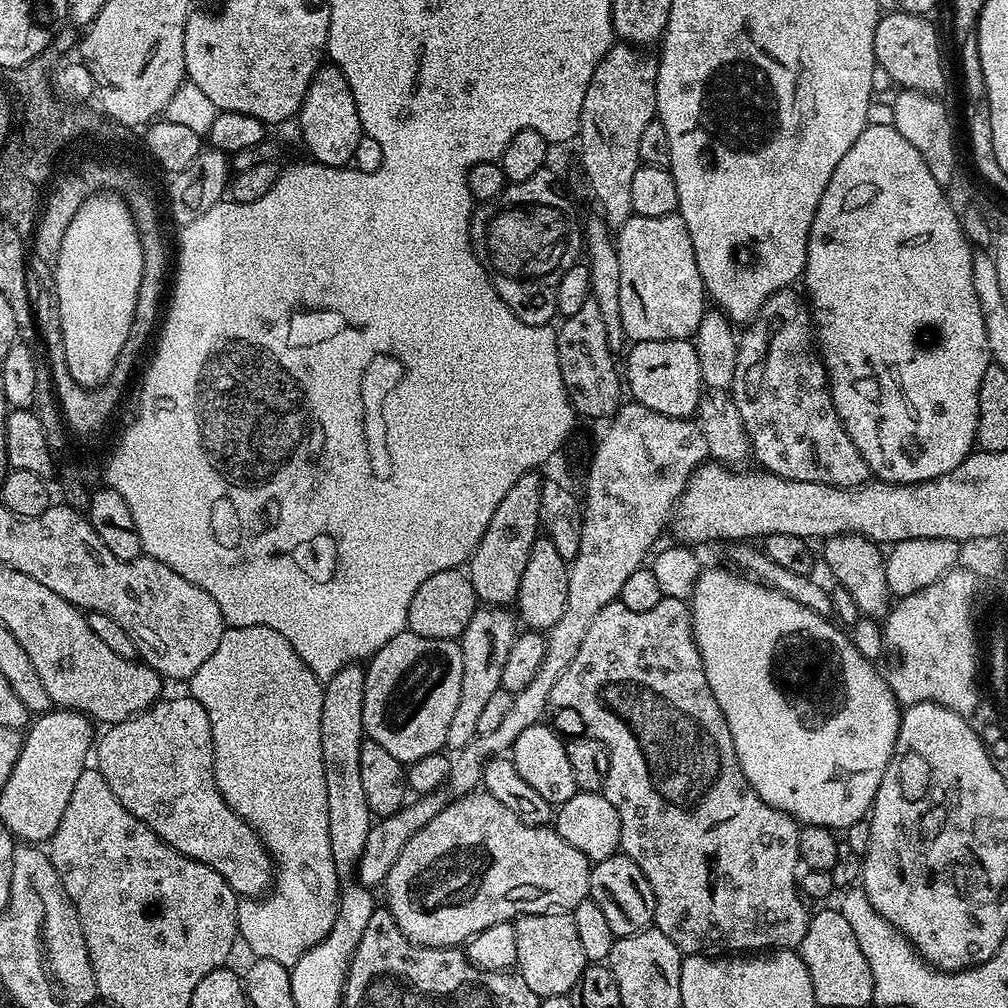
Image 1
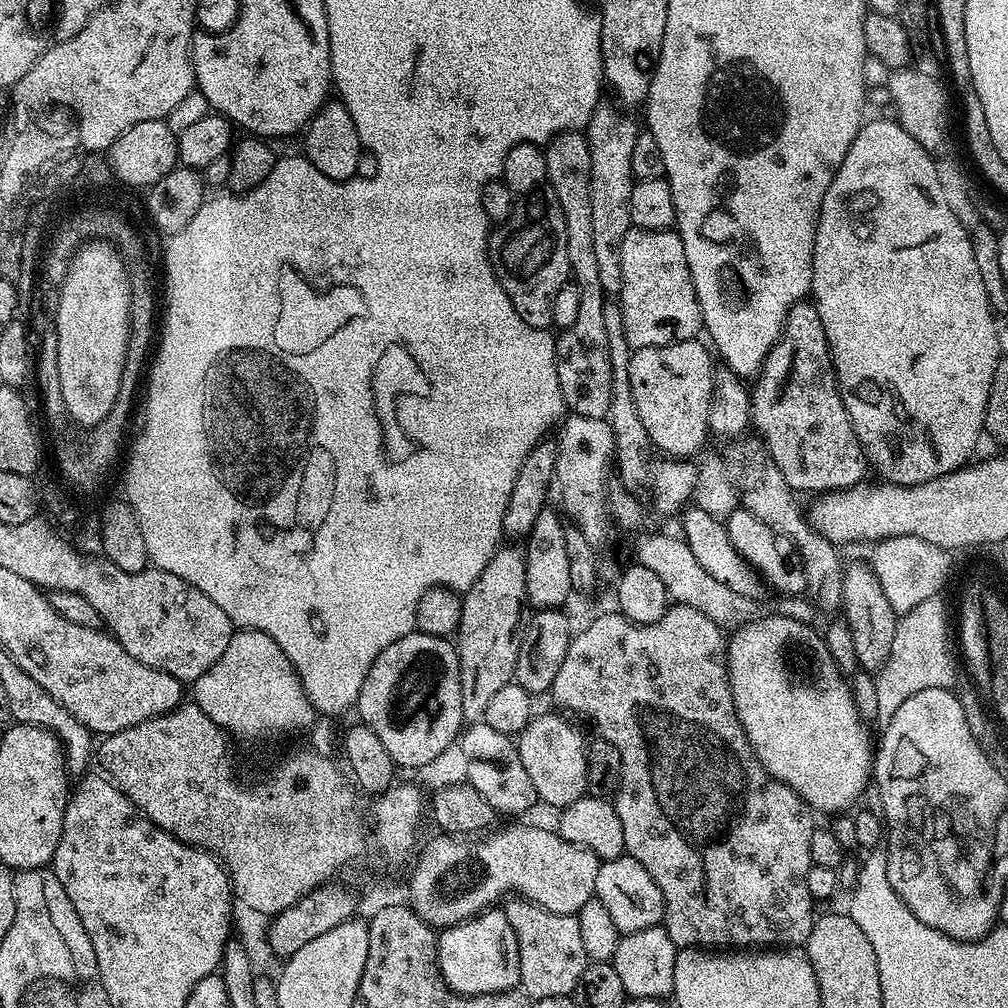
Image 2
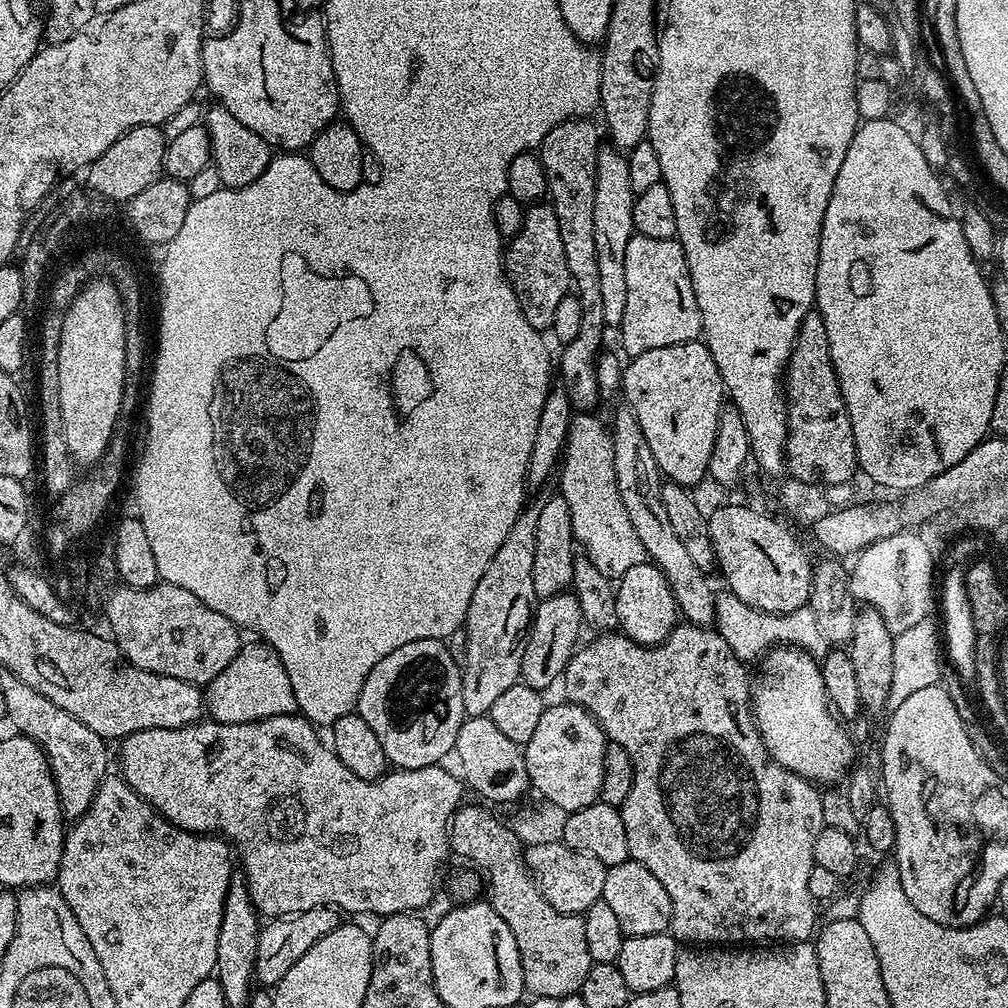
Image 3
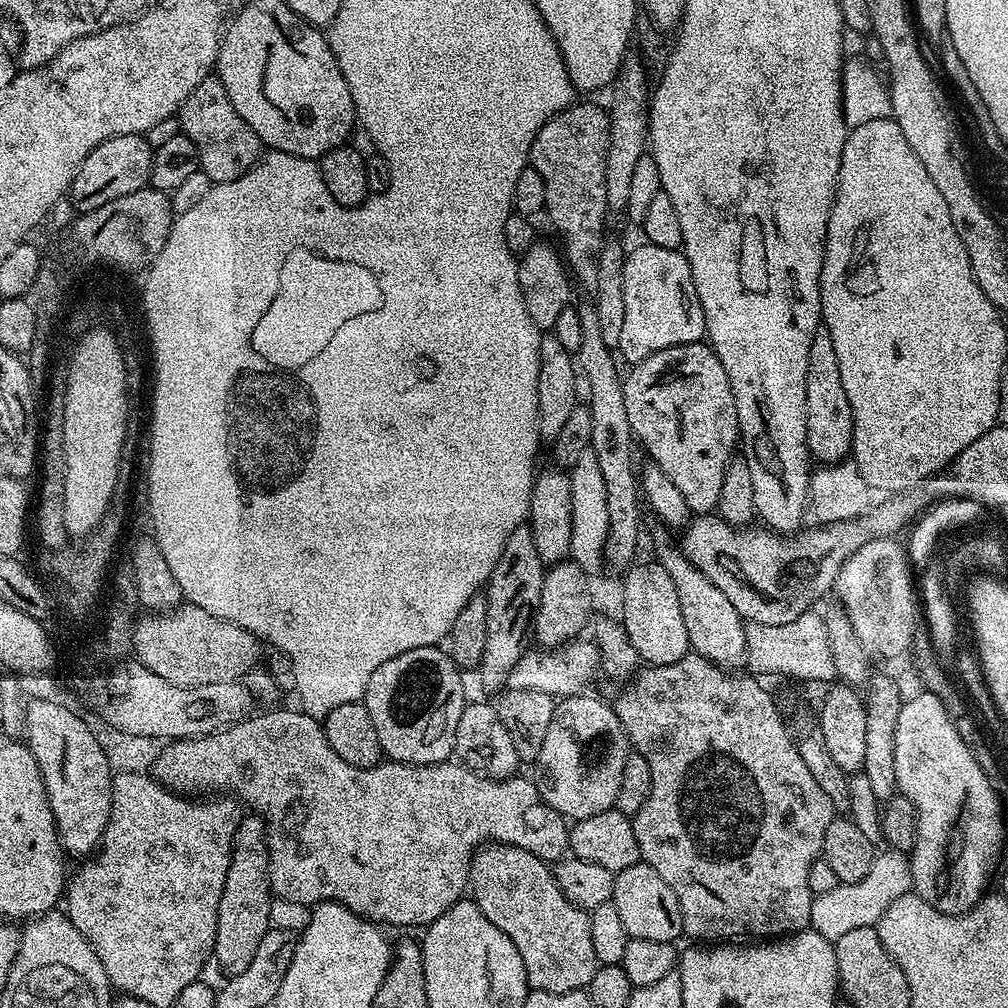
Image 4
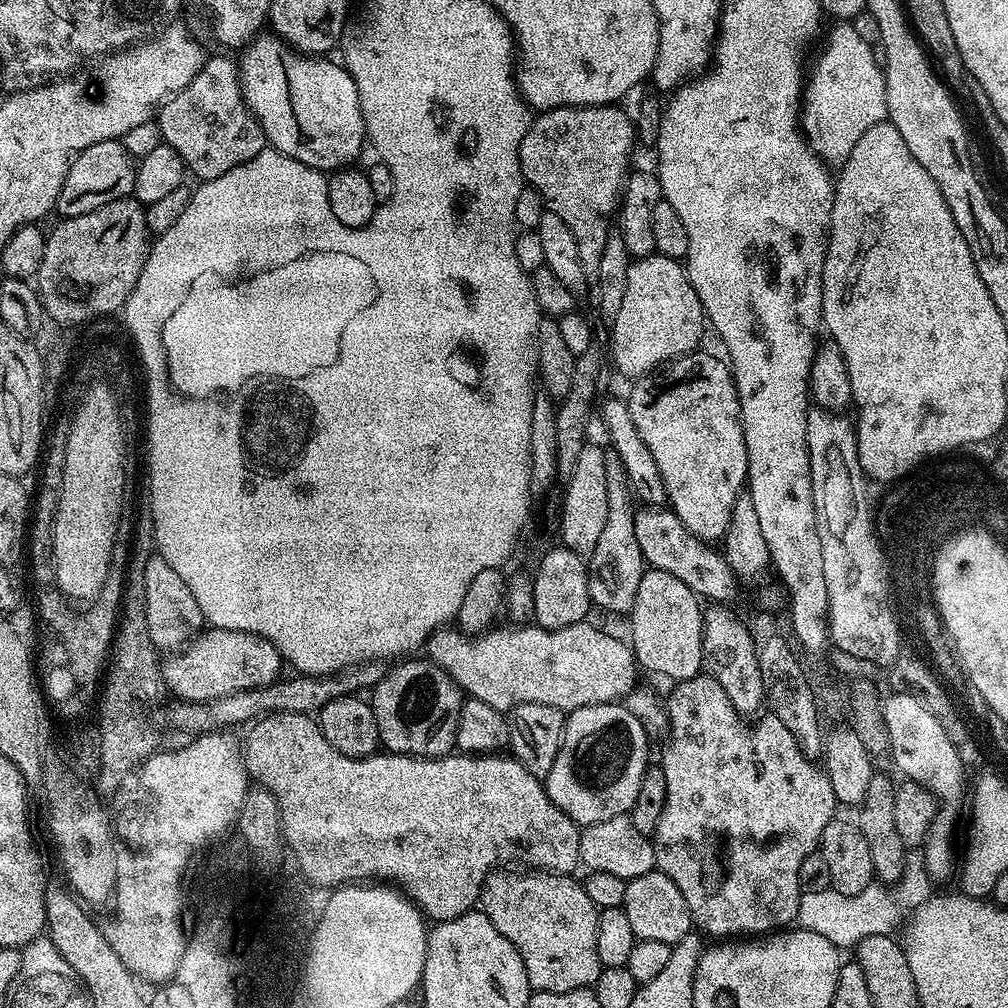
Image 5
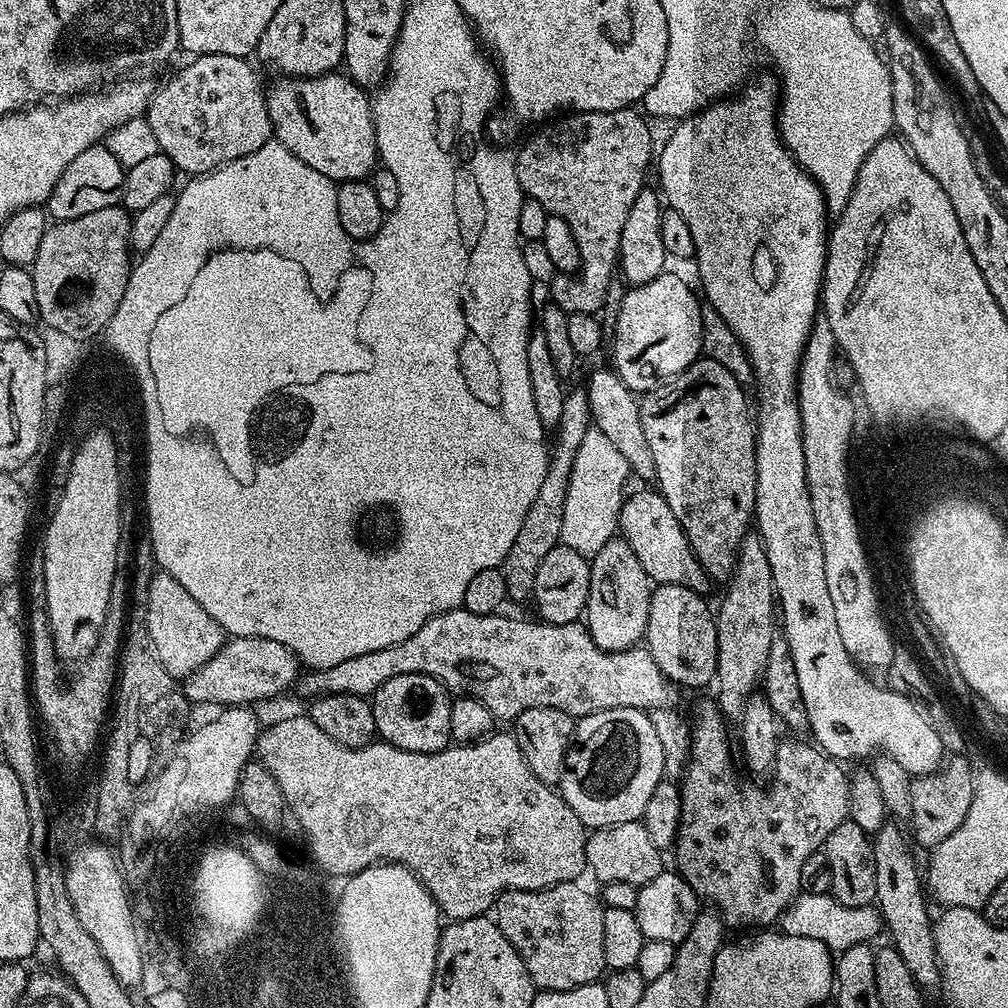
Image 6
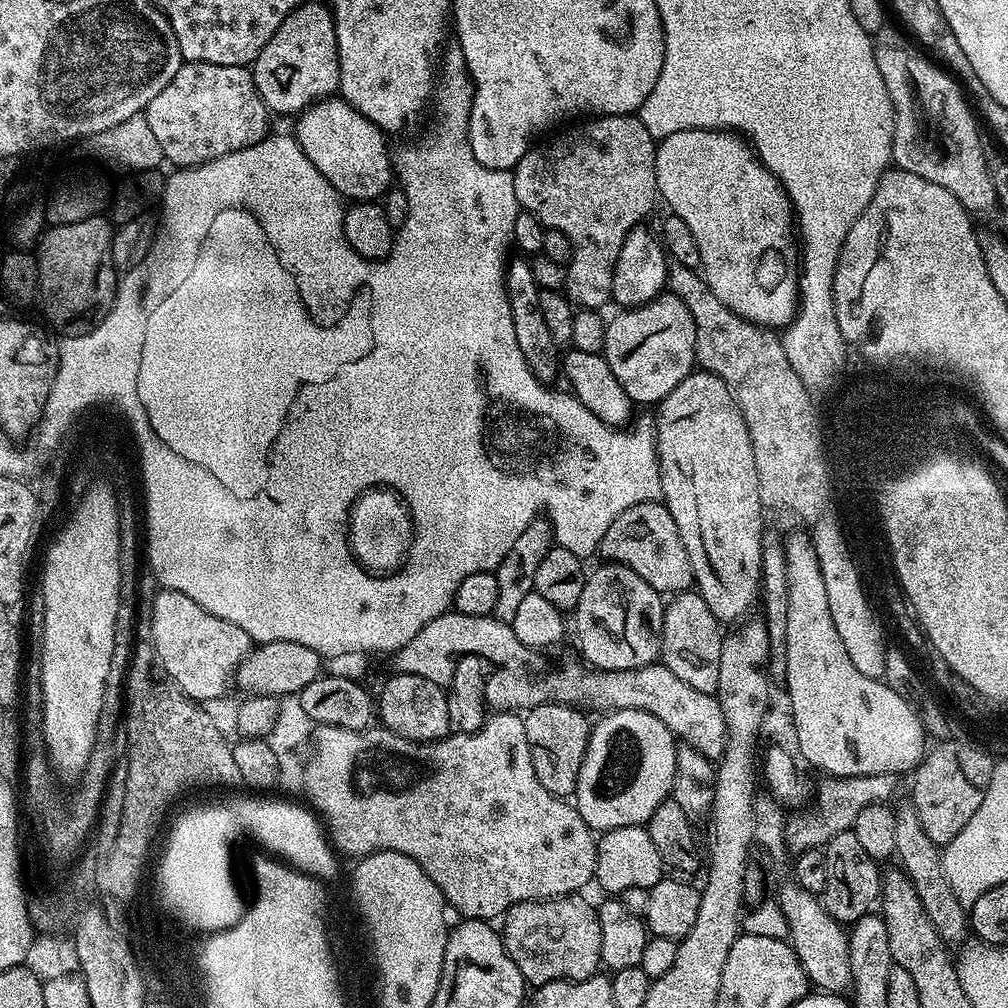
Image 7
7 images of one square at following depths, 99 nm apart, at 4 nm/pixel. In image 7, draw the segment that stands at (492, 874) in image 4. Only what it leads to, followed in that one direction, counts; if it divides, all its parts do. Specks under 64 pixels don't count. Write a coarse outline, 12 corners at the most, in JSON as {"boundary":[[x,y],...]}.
{"boundary":[[579,895],[527,900],[502,917],[525,985],[585,980],[602,930]]}

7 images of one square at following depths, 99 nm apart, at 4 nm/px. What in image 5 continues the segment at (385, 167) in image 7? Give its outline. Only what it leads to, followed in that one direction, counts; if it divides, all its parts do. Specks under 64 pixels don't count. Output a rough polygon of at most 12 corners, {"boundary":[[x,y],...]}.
{"boundary":[[276,34],[239,53],[277,152],[325,174],[366,148],[343,63]]}

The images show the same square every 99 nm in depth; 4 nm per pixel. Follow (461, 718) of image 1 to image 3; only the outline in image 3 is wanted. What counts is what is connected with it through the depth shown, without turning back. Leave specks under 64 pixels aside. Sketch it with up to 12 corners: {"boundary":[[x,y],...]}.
{"boundary":[[541,486],[470,598],[465,717],[520,680],[532,622]]}

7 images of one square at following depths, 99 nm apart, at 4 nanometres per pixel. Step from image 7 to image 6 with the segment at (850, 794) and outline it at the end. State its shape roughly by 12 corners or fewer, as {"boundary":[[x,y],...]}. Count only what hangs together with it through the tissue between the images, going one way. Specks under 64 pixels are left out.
{"boundary":[[691,721],[674,868],[725,925],[775,925],[848,819],[847,771],[784,738],[740,789]]}

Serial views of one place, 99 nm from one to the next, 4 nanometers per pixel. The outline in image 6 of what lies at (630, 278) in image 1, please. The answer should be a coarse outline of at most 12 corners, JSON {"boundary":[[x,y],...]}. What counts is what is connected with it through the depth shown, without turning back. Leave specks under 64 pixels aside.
{"boundary":[[671,270],[625,291],[611,367],[651,392],[701,359],[701,297]]}

